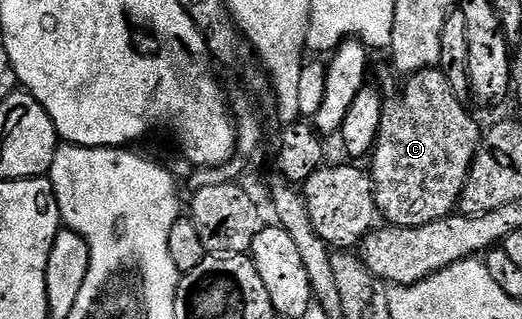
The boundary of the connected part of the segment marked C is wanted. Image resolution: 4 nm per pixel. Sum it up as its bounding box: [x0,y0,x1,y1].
[371,68,483,229]

